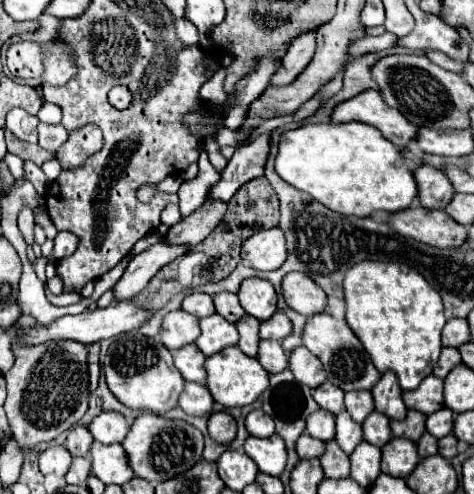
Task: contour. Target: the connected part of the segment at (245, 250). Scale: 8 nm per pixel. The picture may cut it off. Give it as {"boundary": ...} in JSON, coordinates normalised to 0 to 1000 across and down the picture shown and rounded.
{"boundary":[[[568,462],[534,474],[513,490],[508,522],[525,526],[538,547],[584,547],[605,522],[601,474],[589,462]]]}

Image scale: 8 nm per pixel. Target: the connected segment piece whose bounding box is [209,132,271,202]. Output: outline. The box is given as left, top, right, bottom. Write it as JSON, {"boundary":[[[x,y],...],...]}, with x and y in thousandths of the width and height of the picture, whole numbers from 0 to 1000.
{"boundary":[[[559,267],[551,275],[538,275],[534,287],[500,300],[479,340],[466,348],[470,352],[466,368],[449,377],[441,405],[483,409],[483,401],[492,401],[492,393],[517,368],[551,360],[559,352],[559,320],[568,316],[568,296],[572,296],[572,267]]]}

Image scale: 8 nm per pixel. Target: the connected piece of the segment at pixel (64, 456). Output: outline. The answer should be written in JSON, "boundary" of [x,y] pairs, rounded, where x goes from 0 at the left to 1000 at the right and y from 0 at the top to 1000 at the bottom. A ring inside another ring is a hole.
{"boundary":[[[103,903],[99,911],[91,911],[82,919],[82,951],[91,960],[137,964],[150,931],[154,931],[154,923],[133,903]]]}

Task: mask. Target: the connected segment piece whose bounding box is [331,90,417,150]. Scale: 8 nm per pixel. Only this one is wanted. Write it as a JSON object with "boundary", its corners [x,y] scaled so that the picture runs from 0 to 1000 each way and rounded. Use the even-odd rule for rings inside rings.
{"boundary":[[[770,182],[749,198],[719,206],[703,223],[703,247],[766,247],[795,259],[816,283],[854,304],[876,279],[880,259],[842,227],[812,215],[812,202],[795,182]]]}

